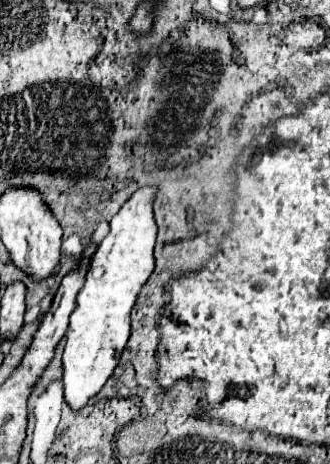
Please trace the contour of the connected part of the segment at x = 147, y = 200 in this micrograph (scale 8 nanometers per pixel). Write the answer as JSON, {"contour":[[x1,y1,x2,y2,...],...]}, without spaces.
{"contour":[[139,187,111,219,107,237,99,243,91,257,85,287,77,297,77,307,71,313,67,331,67,347,63,353,63,383,65,401,71,409,81,409,89,397,97,395,119,363,121,351,129,339,129,313,137,293,153,273,153,247,157,225,153,219,157,187]]}

